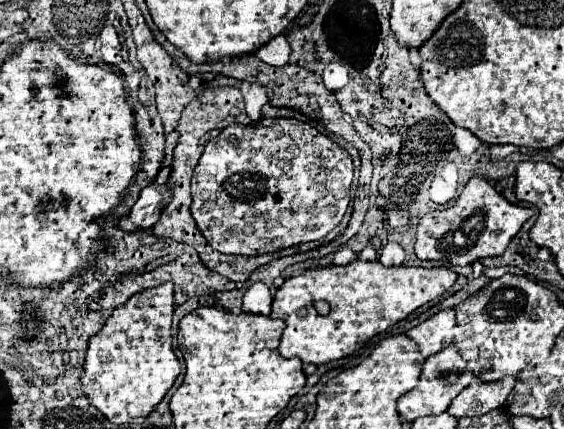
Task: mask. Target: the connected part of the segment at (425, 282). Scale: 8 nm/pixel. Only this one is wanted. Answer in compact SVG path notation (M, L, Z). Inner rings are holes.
M354 260L344 266L326 266L292 276L276 290L270 312L270 318L280 318L286 322L286 330L280 340L280 354L284 358L296 356L302 362L316 366L344 358L356 348L364 346L372 336L384 332L422 304L444 294L456 282L456 278L458 274L446 266L386 268L378 260ZM314 300L326 300L330 304L330 314L318 314ZM304 309L306 315L301 316Z

